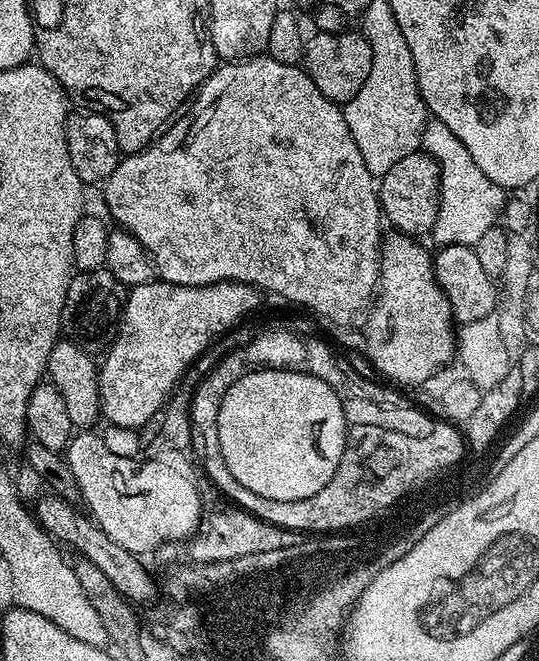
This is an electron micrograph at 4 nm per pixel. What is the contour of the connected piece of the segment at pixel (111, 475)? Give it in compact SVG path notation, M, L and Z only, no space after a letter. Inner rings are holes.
M80 430L73 435L66 449L66 459L74 478L80 487L80 499L86 505L87 511L100 529L118 546L126 546L126 550L137 554L145 554L151 548L159 549L169 542L187 541L196 535L202 523L202 499L193 481L185 477L176 468L168 464L159 464L156 460L148 460L140 464L130 458L118 458L118 454L110 454L106 450L103 435L92 430Z

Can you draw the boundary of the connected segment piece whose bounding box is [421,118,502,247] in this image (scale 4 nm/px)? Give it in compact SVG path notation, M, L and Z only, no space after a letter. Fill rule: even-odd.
M430 118L424 125L421 140L423 151L436 160L440 170L440 200L438 218L435 219L430 236L441 247L446 245L474 246L486 230L499 219L502 190L486 178L481 167L471 158L466 146L441 120Z

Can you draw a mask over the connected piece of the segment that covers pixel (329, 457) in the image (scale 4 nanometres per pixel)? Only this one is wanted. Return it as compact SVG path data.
M286 368L250 370L241 380L234 382L234 386L230 386L226 398L222 398L216 425L218 426L218 446L222 446L222 458L226 462L226 466L230 466L230 474L234 474L234 478L238 478L238 482L242 482L242 486L246 486L246 490L254 490L254 494L262 494L262 498L271 500L294 502L318 494L318 490L322 490L322 486L326 486L326 482L330 482L330 478L334 478L334 470L338 470L338 462L344 453L346 421L338 394L334 394L334 390L330 386L326 386L326 382L305 372L290 372Z

